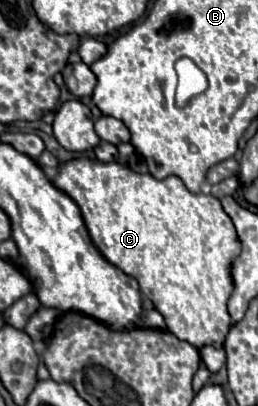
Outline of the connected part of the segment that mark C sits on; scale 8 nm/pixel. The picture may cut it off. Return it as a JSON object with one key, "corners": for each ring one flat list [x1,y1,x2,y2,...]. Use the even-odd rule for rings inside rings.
{"corners":[[91,159,63,163,61,173,53,183,79,205,89,235,103,257,123,273,137,279,141,295,145,295,163,315,169,333,197,349,207,345,221,347,225,343,233,325,227,311,227,299,233,291,231,269,233,259,241,253,241,241,237,239,237,231,219,199,205,193,191,193,175,175,157,181,149,173,141,175,131,171,127,165,99,163]]}

